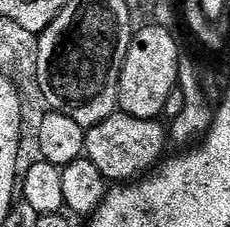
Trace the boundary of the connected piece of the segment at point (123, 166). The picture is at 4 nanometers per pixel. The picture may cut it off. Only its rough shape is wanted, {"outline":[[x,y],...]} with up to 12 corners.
{"outline":[[115,112],[85,130],[84,157],[113,184],[166,153],[160,121]]}

